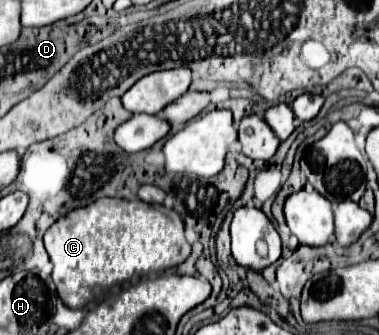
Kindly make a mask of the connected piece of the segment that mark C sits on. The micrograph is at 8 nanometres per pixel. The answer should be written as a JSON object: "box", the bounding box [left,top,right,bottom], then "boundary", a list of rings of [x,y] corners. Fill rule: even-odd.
{"box":[44,198,190,308],"boundary":[[[114,198],[98,200],[86,208],[78,208],[62,216],[44,234],[44,246],[54,264],[52,278],[58,296],[68,308],[82,308],[84,304],[94,300],[92,290],[96,287],[110,288],[130,280],[134,274],[166,270],[184,262],[190,256],[190,244],[184,238],[184,222],[174,210],[166,210],[162,204],[154,204],[152,208],[140,200],[128,202],[128,200],[114,200]]]}

